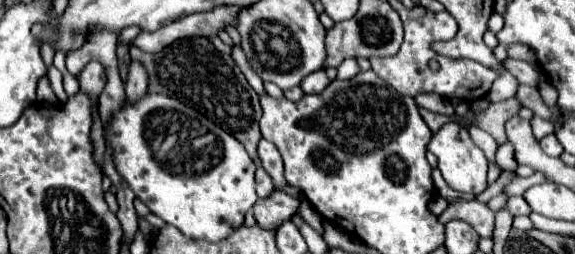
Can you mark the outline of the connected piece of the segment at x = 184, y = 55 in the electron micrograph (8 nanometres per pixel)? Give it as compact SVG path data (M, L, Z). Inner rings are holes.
M195 36L173 42L157 54L145 54L141 50L131 48L131 60L143 62L149 74L147 90L151 94L169 94L171 98L181 100L183 104L199 110L207 118L211 118L217 126L235 136L249 152L253 160L257 160L257 144L261 140L259 118L261 104L255 90L245 80L239 66L233 62L229 54L219 52L207 38Z

